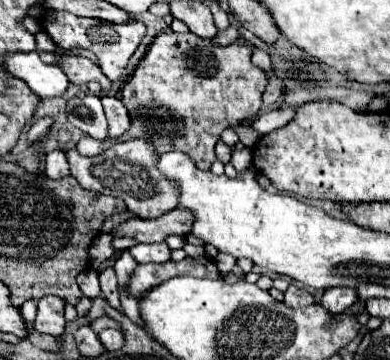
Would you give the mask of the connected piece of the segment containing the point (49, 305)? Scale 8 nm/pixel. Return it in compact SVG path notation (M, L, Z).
M57 296L41 298L33 328L41 334L49 334L49 336L59 338L65 328L63 308L65 308L65 302L61 302L61 298L57 298Z

